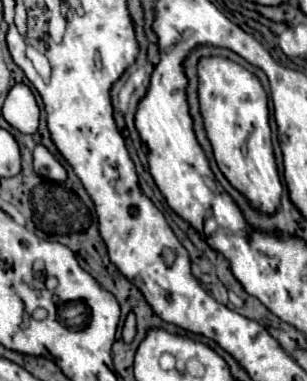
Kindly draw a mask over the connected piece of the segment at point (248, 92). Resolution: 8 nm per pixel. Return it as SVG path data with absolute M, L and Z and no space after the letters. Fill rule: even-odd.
M203 58L199 62L199 80L201 114L221 172L253 202L253 206L273 214L283 186L273 154L267 94L259 78L231 60Z

